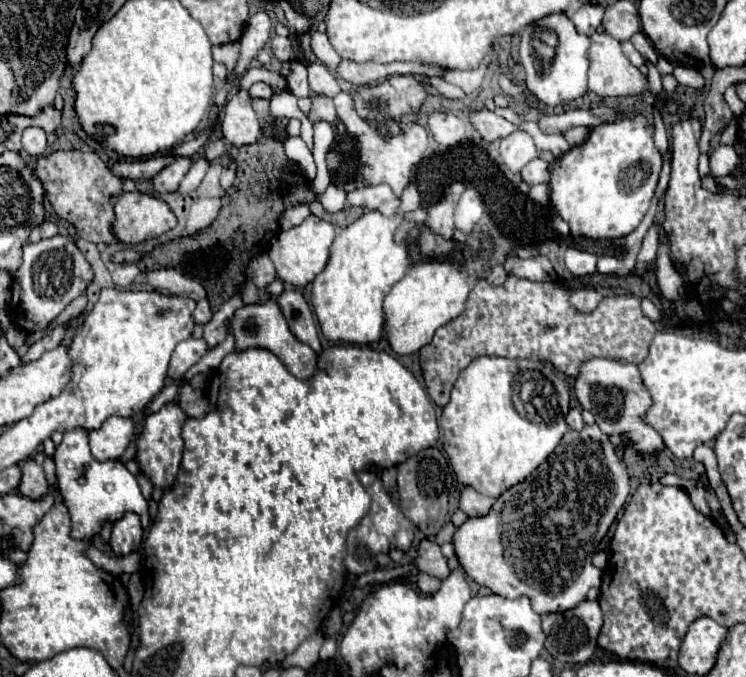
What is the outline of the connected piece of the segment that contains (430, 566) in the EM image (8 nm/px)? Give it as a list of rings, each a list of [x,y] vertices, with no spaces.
[[[424,539],[418,547],[418,559],[416,559],[416,565],[420,571],[444,581],[448,575],[450,575],[450,569],[448,569],[448,563],[446,563],[446,557],[442,555],[438,543],[430,541],[430,539]]]

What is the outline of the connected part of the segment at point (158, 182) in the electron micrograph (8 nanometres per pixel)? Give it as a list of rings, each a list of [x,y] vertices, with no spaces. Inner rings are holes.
[[[182,157],[178,161],[174,161],[172,165],[164,167],[156,177],[152,177],[152,187],[156,193],[170,193],[178,189],[178,183],[182,181],[182,177],[188,173],[192,165],[192,159]]]

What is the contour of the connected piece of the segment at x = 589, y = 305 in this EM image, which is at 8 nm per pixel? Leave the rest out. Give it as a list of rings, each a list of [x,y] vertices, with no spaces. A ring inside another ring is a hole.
[[[580,289],[570,295],[570,301],[578,313],[592,313],[592,309],[596,309],[596,305],[600,303],[600,295],[596,291]]]

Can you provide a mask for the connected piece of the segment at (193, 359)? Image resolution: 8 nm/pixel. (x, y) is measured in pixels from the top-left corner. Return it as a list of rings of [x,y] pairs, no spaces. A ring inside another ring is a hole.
[[[186,339],[180,341],[172,353],[170,359],[170,367],[168,367],[168,375],[172,379],[180,379],[192,365],[196,365],[204,355],[208,353],[208,345],[204,339]]]

